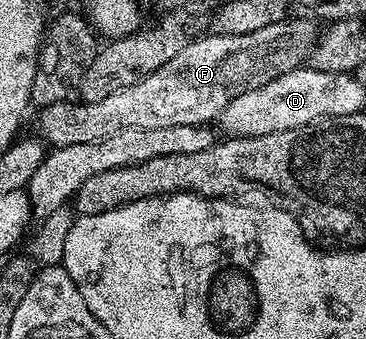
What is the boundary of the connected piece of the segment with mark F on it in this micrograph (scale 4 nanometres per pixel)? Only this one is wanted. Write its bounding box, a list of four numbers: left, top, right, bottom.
[36,18,318,148]

